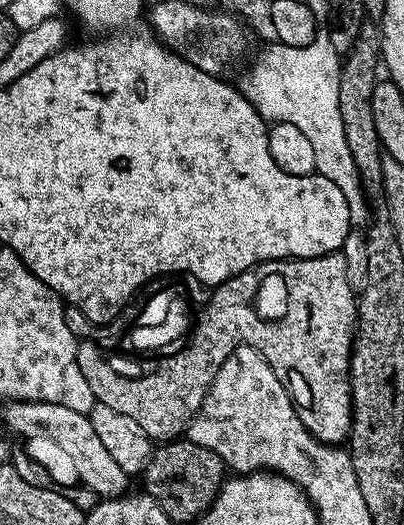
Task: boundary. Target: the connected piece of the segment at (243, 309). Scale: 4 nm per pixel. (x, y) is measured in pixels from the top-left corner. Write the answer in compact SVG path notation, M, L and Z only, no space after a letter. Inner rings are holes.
M340 252L335 254L324 254L323 256L319 256L318 258L295 258L292 260L278 260L276 262L260 262L257 266L252 266L250 270L244 270L242 274L237 274L233 278L229 278L226 282L221 283L220 286L216 287L212 291L213 294L209 298L209 307L206 308L205 311L202 312L201 315L196 315L195 318L195 325L192 327L191 333L188 335L187 341L189 340L189 343L186 344L185 347L182 348L182 350L177 350L174 352L173 355L170 356L170 358L165 358L162 360L161 363L158 364L157 367L154 368L153 371L150 372L150 374L141 374L138 376L138 378L128 378L125 374L120 374L119 371L115 370L111 363L104 362L103 359L101 359L100 354L102 354L99 351L99 347L96 346L91 340L81 340L77 343L77 360L79 362L79 372L83 372L84 379L87 380L87 385L90 386L91 392L93 393L94 399L98 402L102 402L108 408L111 408L117 413L122 413L125 416L127 416L130 420L130 422L133 423L133 425L139 429L142 433L146 435L149 439L152 440L173 440L176 439L178 436L184 435L186 431L189 429L189 421L193 419L194 416L197 415L198 410L201 409L201 405L203 404L203 400L207 396L207 392L209 391L210 384L213 383L213 377L215 376L215 372L218 368L223 364L223 360L227 360L229 358L229 355L232 354L233 349L236 346L244 345L247 346L254 346L258 352L262 354L262 356L265 357L267 360L267 364L271 364L271 372L275 372L275 376L279 376L279 380L282 382L283 385L285 385L285 390L289 394L290 400L293 401L293 407L297 410L297 415L299 416L299 420L303 420L303 424L307 428L307 432L311 432L311 436L315 436L320 442L328 442L330 444L341 444L346 441L349 437L349 429L351 428L351 424L353 423L353 402L349 398L349 352L353 345L353 331L357 325L357 299L355 297L355 288L352 284L349 283L347 280L347 264L345 263L345 257L341 255Z

